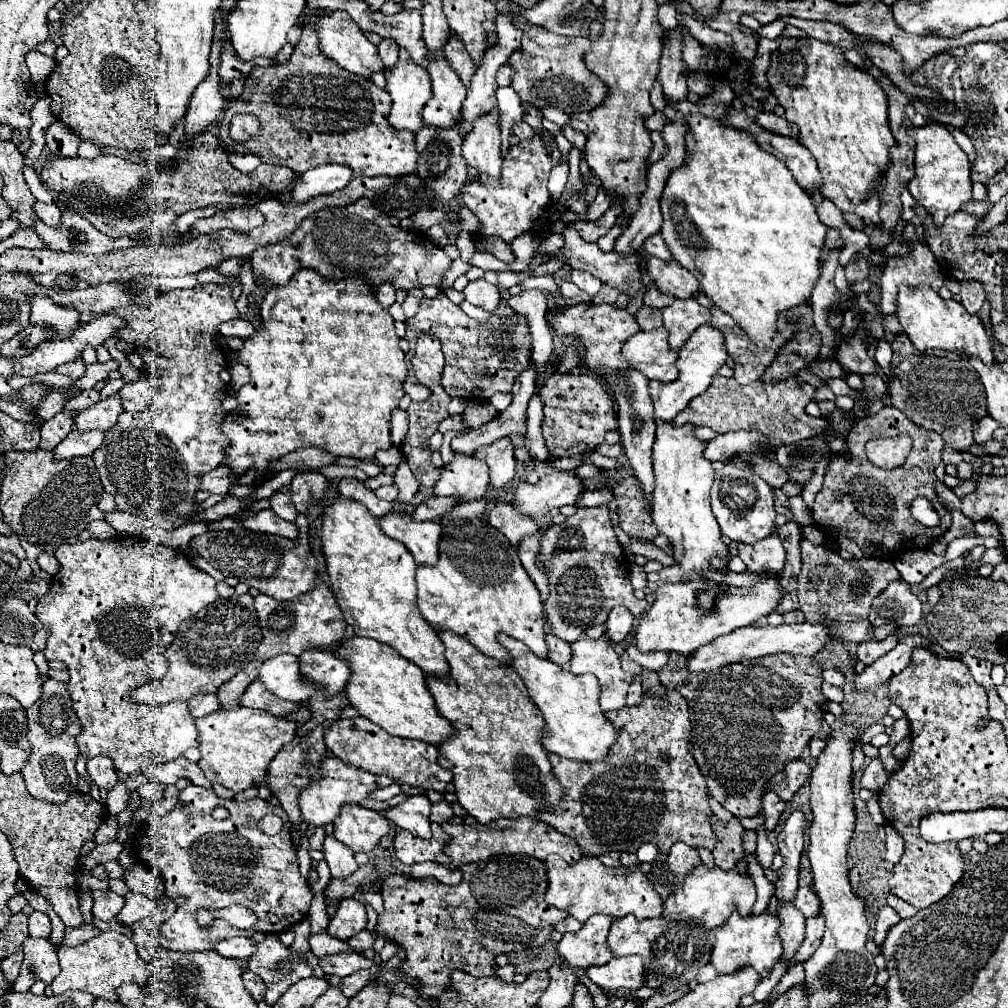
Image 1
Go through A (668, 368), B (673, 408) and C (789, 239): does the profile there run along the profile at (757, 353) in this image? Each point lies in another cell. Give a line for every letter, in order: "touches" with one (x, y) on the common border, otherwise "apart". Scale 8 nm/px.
A: apart
B: touches (721, 334)
C: touches (744, 330)

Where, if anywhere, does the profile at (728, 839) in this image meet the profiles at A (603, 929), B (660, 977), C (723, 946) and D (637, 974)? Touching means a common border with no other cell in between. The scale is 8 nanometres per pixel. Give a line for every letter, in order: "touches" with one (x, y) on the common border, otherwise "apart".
A: apart
B: touches (724, 868)
C: apart
D: apart

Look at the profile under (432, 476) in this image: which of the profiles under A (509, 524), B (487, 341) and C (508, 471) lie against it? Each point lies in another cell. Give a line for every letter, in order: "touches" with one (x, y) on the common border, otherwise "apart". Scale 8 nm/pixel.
A: apart
B: touches (445, 391)
C: apart

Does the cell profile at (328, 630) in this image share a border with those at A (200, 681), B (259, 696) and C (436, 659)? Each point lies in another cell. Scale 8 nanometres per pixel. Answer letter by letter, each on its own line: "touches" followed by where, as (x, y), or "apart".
A: touches (256, 648)
B: touches (244, 690)
C: touches (338, 606)

